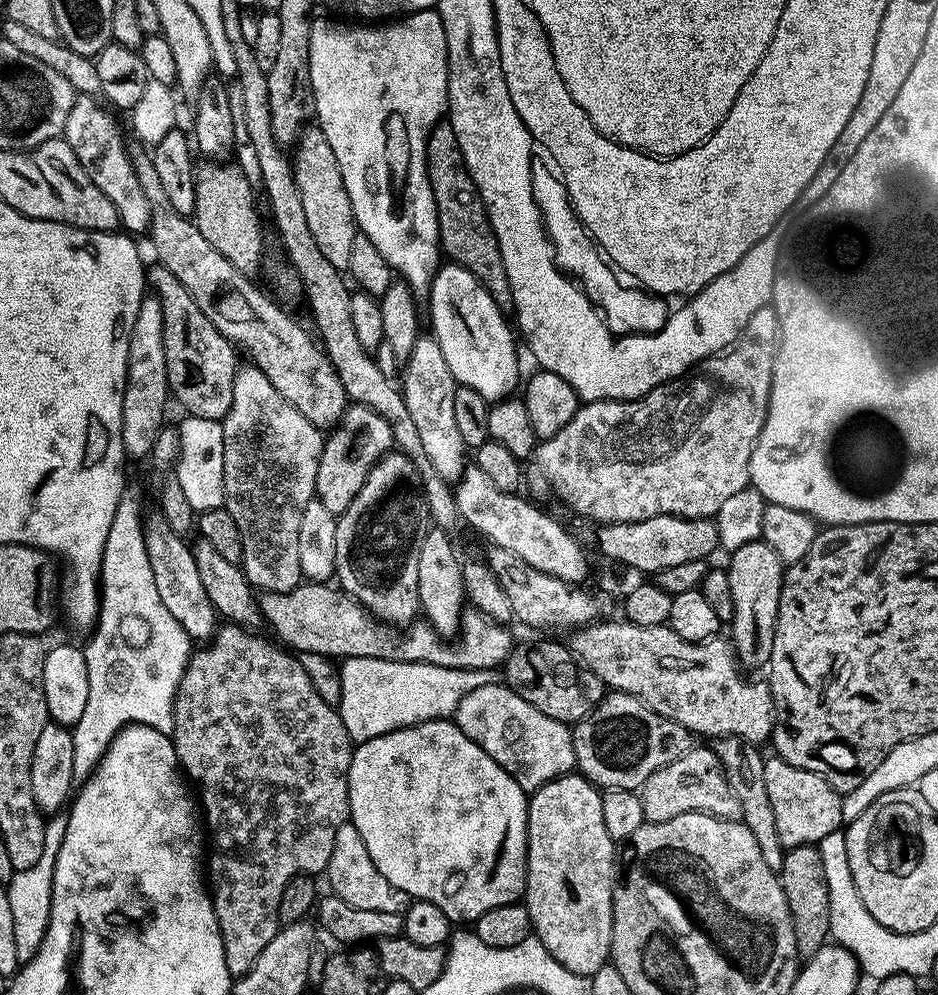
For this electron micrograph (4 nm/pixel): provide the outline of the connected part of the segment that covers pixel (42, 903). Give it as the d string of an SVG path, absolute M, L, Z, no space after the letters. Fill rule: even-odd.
M60 814L53 815L44 825L46 842L42 850L42 858L38 858L38 862L30 872L13 876L7 885L8 900L12 903L12 913L14 914L14 938L17 961L27 962L33 960L36 952L44 945L44 935L47 934L50 910L52 909L52 875L54 874L54 866L58 858L58 850L62 846L62 838L66 834L67 829L67 819ZM24 884L28 888L36 888L37 896L33 900L28 896L24 896Z

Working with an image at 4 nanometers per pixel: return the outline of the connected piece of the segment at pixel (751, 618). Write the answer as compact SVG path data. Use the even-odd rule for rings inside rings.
M760 538L733 551L730 558L732 561L726 564L726 571L730 578L730 592L734 594L735 606L730 621L732 627L730 642L736 649L737 657L771 657L786 565L772 547Z

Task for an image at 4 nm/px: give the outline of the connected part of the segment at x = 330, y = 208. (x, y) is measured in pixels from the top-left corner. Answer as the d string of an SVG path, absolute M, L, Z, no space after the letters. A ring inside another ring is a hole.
M305 127L298 145L295 147L296 158L292 164L293 177L296 180L298 194L302 198L302 207L306 213L306 223L318 242L322 255L330 261L330 266L347 270L350 266L350 253L354 247L354 238L358 235L354 210L342 182L342 170L326 142L326 134L319 127Z

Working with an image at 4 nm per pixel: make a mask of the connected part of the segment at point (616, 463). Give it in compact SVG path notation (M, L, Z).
M769 306L757 311L756 319L752 320L751 327L744 334L736 348L720 351L701 364L696 365L691 372L678 380L669 380L667 384L659 384L652 392L639 398L592 398L581 403L574 418L554 434L554 438L537 443L534 453L536 468L540 476L556 491L556 496L564 504L569 504L576 512L596 520L597 525L634 523L642 519L654 518L656 515L672 515L683 517L715 517L722 502L733 497L738 491L749 487L750 458L756 443L760 438L760 431L766 422L768 414L768 399L772 394L772 371L776 365L777 344L780 337L780 323L776 309Z

